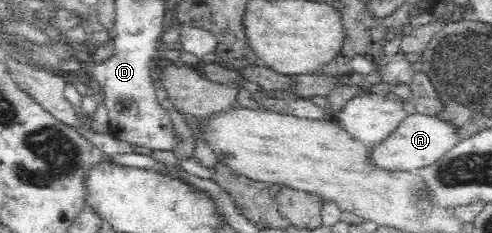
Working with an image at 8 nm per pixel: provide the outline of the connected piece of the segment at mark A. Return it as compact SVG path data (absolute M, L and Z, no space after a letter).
M417 112L407 115L388 137L369 145L366 160L378 169L415 174L419 168L432 165L438 157L442 157L442 153L446 153L460 140L460 136L454 132L454 126L448 122L438 119L438 116L422 115Z

